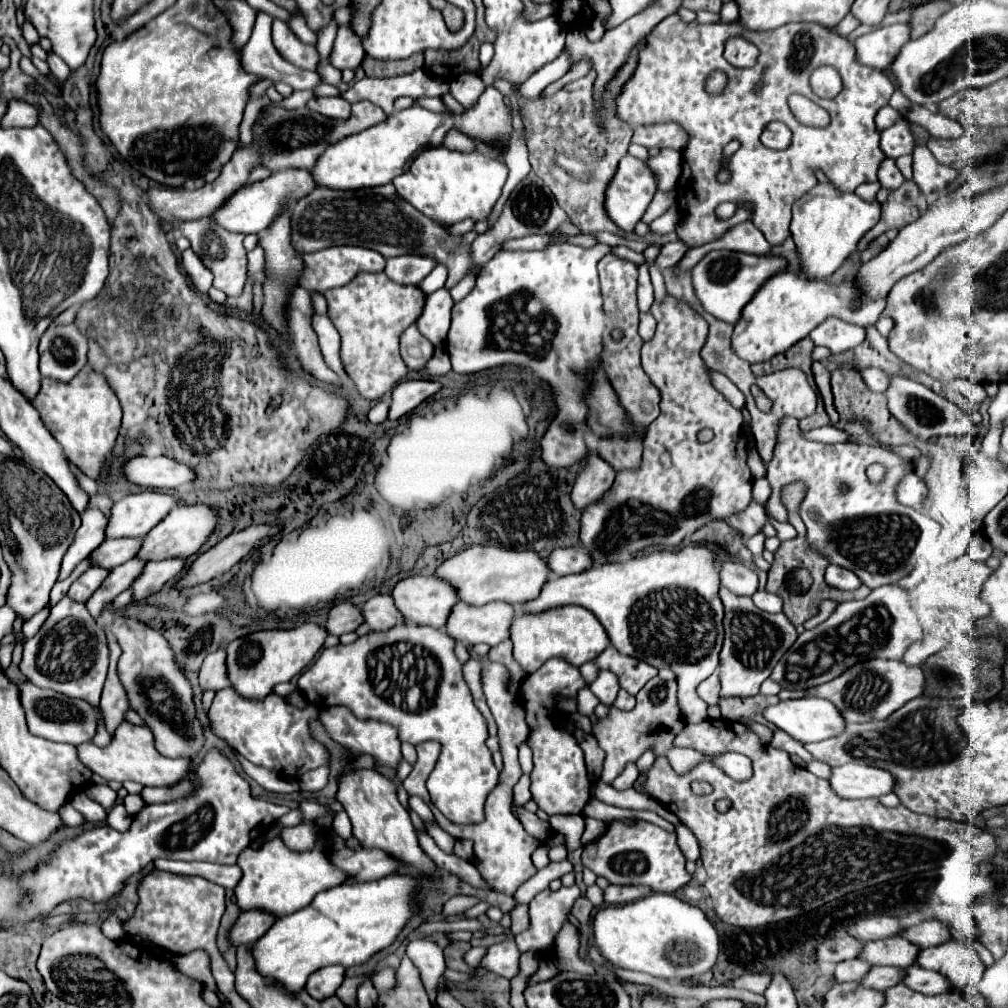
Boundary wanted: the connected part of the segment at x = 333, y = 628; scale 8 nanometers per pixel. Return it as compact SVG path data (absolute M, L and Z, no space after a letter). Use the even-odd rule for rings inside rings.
M337 604L327 614L325 630L327 634L341 636L345 632L353 632L361 622L361 612L353 604Z

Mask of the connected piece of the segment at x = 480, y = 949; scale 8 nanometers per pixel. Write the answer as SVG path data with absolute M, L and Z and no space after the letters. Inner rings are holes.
M477 946L477 948L471 948L467 954L465 954L465 962L469 964L469 966L479 966L481 964L481 960L483 960L483 956L487 954L487 946Z

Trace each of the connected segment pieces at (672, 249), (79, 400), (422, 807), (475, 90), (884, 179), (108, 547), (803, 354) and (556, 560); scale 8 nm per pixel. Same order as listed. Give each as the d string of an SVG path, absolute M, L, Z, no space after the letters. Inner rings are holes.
M679 240L679 242L669 242L669 244L661 246L659 256L657 256L653 262L659 266L659 270L671 268L671 266L675 266L675 264L683 258L683 254L687 252L687 248L689 248L689 246L685 246L681 240Z
M95 370L79 372L67 384L43 378L41 392L35 398L33 406L37 408L49 432L61 444L65 456L73 464L77 464L89 478L97 480L101 464L111 454L121 426L121 404L117 394L111 390L107 378Z
M411 796L411 798L409 798L409 804L411 804L411 810L415 810L425 824L435 824L435 818L433 818L431 808L429 808L419 796Z
M463 74L451 82L449 94L465 108L473 108L485 88L486 85L477 74Z
M885 158L881 162L881 166L879 166L879 182L881 182L881 186L893 188L893 190L897 186L901 186L901 182L905 182L905 178L903 178L903 174L897 168L897 164L895 164L893 158Z
M119 538L119 540L105 540L99 548L95 548L89 556L91 566L105 566L105 570L119 566L131 560L141 546L139 538Z
M809 337L803 338L786 352L774 356L769 362L753 364L751 370L753 370L753 374L763 376L763 374L771 374L775 370L783 370L789 367L799 368L807 374L810 383L810 376L813 376L813 372L811 372L813 348L815 348L815 344L812 340L809 340Z
M575 548L553 550L553 554L549 554L547 558L547 566L553 576L579 574L591 566L591 558L587 552L579 552Z

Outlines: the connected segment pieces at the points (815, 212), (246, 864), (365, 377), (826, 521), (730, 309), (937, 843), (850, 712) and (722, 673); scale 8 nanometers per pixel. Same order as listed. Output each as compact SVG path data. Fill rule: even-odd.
M825 176L819 178L819 184L805 196L803 202L797 200L793 206L791 236L797 244L797 258L801 262L801 274L807 278L827 278L831 276L855 250L863 234L880 220L881 202L889 198L891 190L881 188L877 194L879 204L867 204L855 194L835 190Z
M329 832L321 834L321 844L317 844L311 852L291 852L281 838L265 842L261 848L245 848L239 854L239 868L243 870L243 878L237 884L237 906L247 910L265 910L275 918L293 914L307 906L319 892L339 886L345 880L345 874L331 866L329 862Z
M383 272L357 274L353 282L325 292L329 318L341 334L341 360L363 398L379 400L391 392L405 376L407 366L399 354L399 338L421 314L425 294L417 286L393 282Z
M785 418L781 428L779 428L779 438L777 438L773 458L767 466L767 480L773 488L767 510L769 510L769 514L773 514L773 518L785 522L787 520L787 508L781 502L781 490L787 484L803 482L807 486L807 490L805 490L805 498L799 506L799 516L807 526L809 546L815 552L829 558L831 564L853 570L861 578L861 582L865 586L869 586L871 590L877 586L885 586L885 584L897 584L901 578L909 576L913 566L915 566L913 550L917 546L919 536L923 532L937 532L937 528L933 528L933 524L929 524L929 520L923 518L923 514L919 514L917 510L897 502L897 494L893 494L893 490L897 488L897 482L901 482L901 478L905 476L905 470L913 470L913 468L895 452L883 450L879 446L859 446L859 444L849 444L849 442L847 444L809 442L801 436L797 420ZM873 462L881 462L887 466L887 478L881 484L871 484L867 480L865 470Z
M713 250L705 254L693 268L691 268L691 278L693 278L693 288L695 296L701 302L701 306L715 318L735 324L741 316L743 306L753 298L753 294L759 290L759 286L777 274L779 270L785 268L785 260L777 258L773 254L769 256L751 256L743 252L731 252L731 250Z
M707 718L701 724L687 724L685 730L681 730L681 734L677 734L673 740L673 746L689 746L705 754L741 752L753 762L753 778L747 782L735 782L711 762L703 762L689 774L679 776L669 766L669 760L665 760L665 756L659 756L641 784L649 796L671 810L681 820L681 824L685 824L695 834L701 848L701 860L707 870L705 888L711 894L713 908L723 922L739 928L757 928L769 922L795 918L849 892L905 874L933 870L939 866L939 860L955 848L975 850L975 864L991 858L997 850L993 836L973 826L971 822L955 822L949 818L917 814L905 806L885 808L877 798L839 798L833 788L829 788L827 780L795 766L787 752L775 750L773 746L763 746L755 732L727 718ZM693 780L709 782L713 786L713 792L709 796L695 796L691 792ZM719 798L729 798L733 802L725 814L719 814L715 810L715 800Z
M867 660L859 662L853 668L849 668L845 674L837 676L835 680L821 684L811 690L781 690L779 698L805 698L805 696L821 696L837 706L841 710L841 716L845 722L873 722L891 716L895 710L899 710L905 702L917 698L923 690L923 672L919 666L907 666L897 660Z
M721 588L719 596L725 606L723 618L725 644L719 662L719 678L721 678L719 696L755 696L763 680L769 678L775 664L789 650L789 646L793 646L799 634L795 626L789 624L789 618L785 618L783 612L779 614L763 612L757 606L753 606L753 600L749 596L737 596L727 588Z

